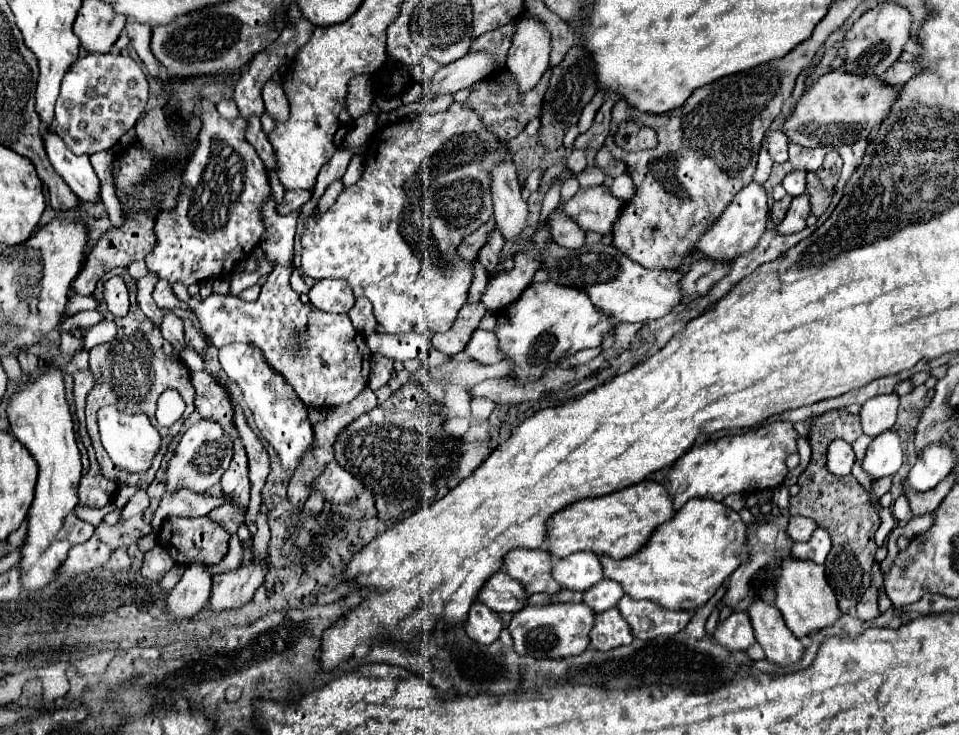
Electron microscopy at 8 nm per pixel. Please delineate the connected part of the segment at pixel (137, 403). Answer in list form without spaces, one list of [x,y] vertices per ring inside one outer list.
[[[133,297],[131,301],[131,313],[125,317],[125,319],[113,319],[115,325],[117,325],[117,337],[111,341],[111,343],[101,343],[97,347],[93,347],[89,351],[89,369],[91,373],[95,375],[95,387],[91,389],[91,393],[87,395],[87,407],[85,407],[85,415],[87,415],[87,431],[89,431],[89,437],[93,441],[93,447],[97,451],[97,461],[99,461],[99,467],[105,475],[105,479],[115,479],[115,483],[121,485],[135,485],[135,487],[147,487],[157,469],[159,469],[159,463],[163,459],[163,453],[167,451],[167,445],[171,443],[171,439],[179,433],[181,425],[175,425],[175,427],[157,427],[159,433],[161,433],[161,449],[159,449],[159,455],[155,455],[153,463],[151,463],[151,469],[145,471],[143,475],[129,475],[125,471],[119,471],[107,451],[103,449],[101,445],[101,439],[99,439],[99,431],[97,431],[97,411],[103,407],[103,405],[115,405],[119,411],[123,413],[147,413],[151,421],[155,421],[155,403],[159,399],[159,395],[165,391],[165,389],[177,389],[185,403],[187,403],[187,411],[185,411],[185,419],[189,417],[191,411],[195,411],[195,389],[191,387],[191,381],[187,379],[187,371],[181,371],[181,365],[179,363],[173,363],[171,361],[171,345],[163,339],[159,327],[155,327],[143,313],[139,313],[139,305]]]

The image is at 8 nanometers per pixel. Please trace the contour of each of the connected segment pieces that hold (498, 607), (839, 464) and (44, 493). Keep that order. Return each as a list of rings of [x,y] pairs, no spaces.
[[[503,571],[495,573],[479,593],[479,601],[497,613],[517,613],[527,607],[527,599],[523,585]]]
[[[837,439],[829,445],[827,451],[827,467],[833,475],[837,477],[845,477],[851,473],[851,465],[855,463],[855,453],[851,449],[849,443]]]
[[[45,371],[31,385],[23,385],[9,401],[11,431],[25,445],[39,467],[35,499],[27,515],[27,535],[21,545],[19,583],[23,591],[39,591],[57,579],[71,547],[85,543],[95,527],[75,515],[81,459],[73,433],[71,411],[65,401],[61,371]]]

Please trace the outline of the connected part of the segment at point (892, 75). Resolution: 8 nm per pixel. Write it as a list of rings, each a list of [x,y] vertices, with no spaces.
[[[909,61],[909,63],[895,63],[893,67],[889,67],[885,71],[885,75],[881,77],[885,83],[889,85],[903,85],[909,81],[909,77],[913,73],[919,73],[923,71],[923,65],[919,65],[917,61]]]

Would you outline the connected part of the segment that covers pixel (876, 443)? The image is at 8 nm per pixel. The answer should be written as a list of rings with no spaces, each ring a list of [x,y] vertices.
[[[893,429],[879,433],[867,449],[867,455],[863,459],[863,469],[873,479],[881,479],[897,473],[901,465],[903,465],[903,449],[899,441],[899,433]]]

